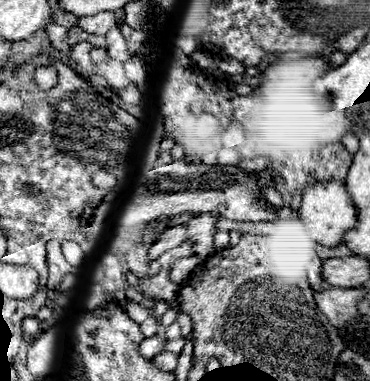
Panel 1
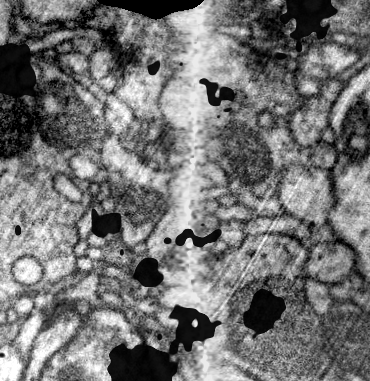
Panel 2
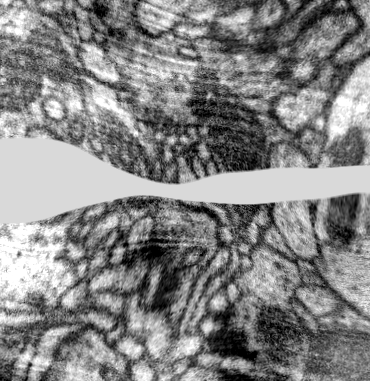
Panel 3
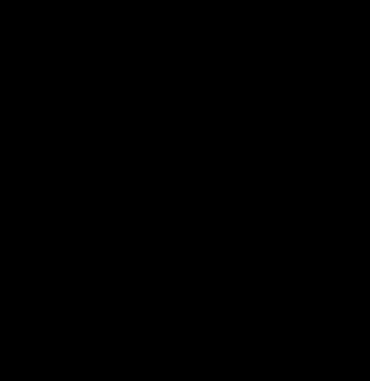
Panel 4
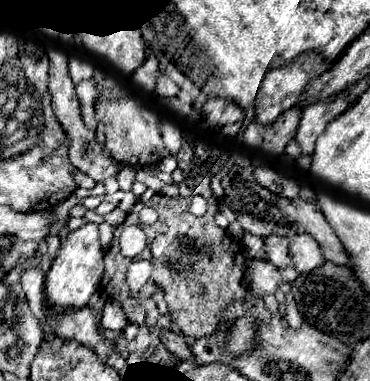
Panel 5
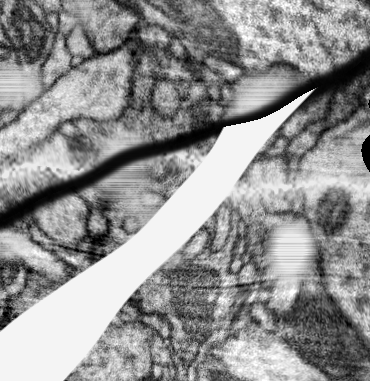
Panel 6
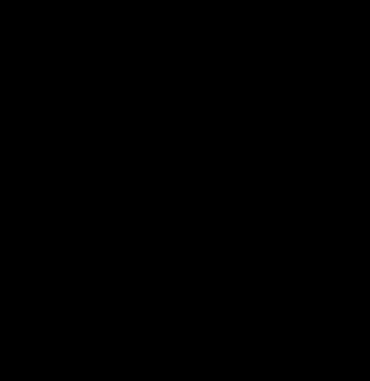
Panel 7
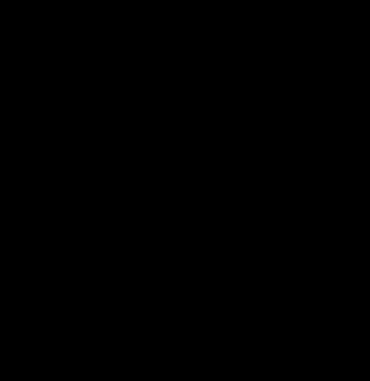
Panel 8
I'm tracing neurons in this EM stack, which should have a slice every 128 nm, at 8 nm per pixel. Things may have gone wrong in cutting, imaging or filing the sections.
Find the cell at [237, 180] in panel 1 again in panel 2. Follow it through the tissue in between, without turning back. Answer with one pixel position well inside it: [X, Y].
[141, 189]

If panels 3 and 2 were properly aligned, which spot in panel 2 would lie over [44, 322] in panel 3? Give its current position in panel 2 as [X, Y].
[44, 295]

